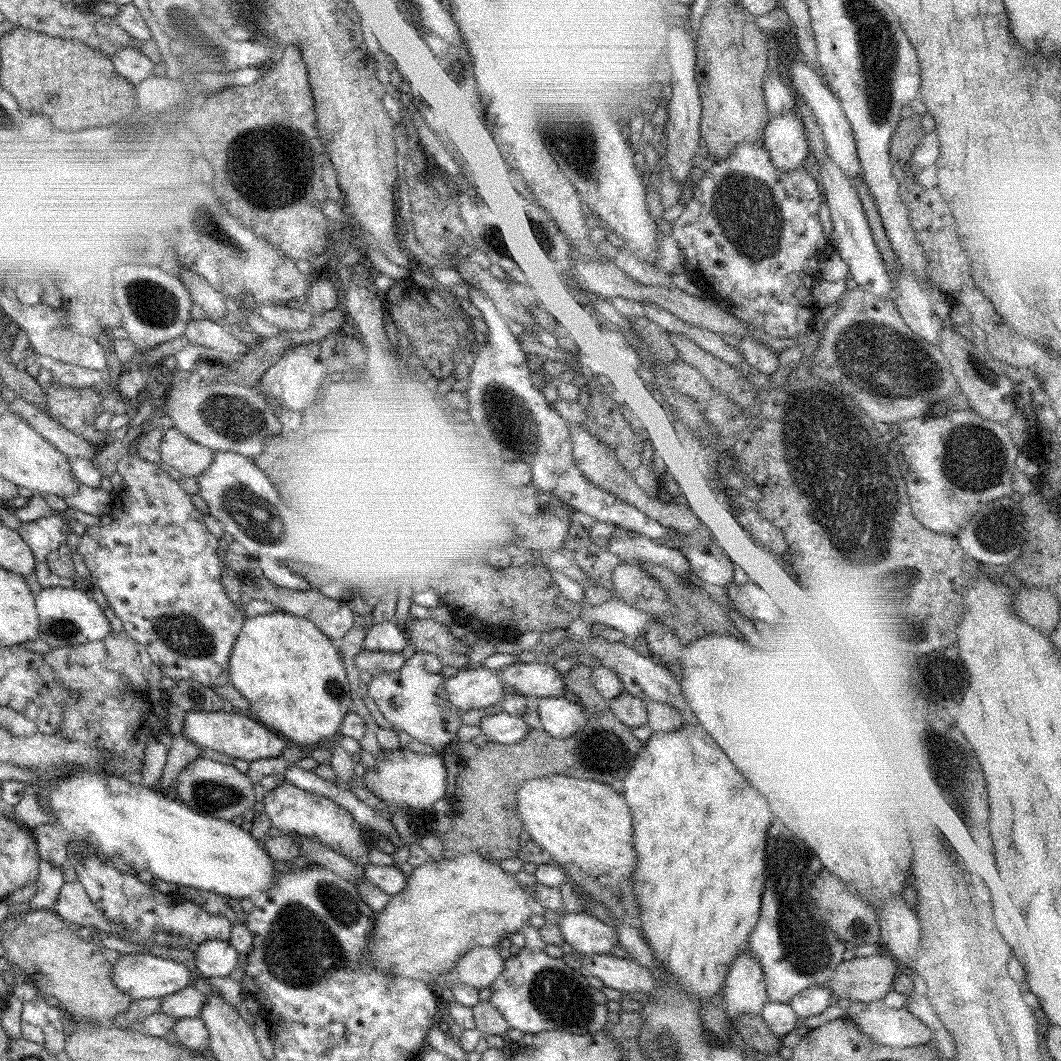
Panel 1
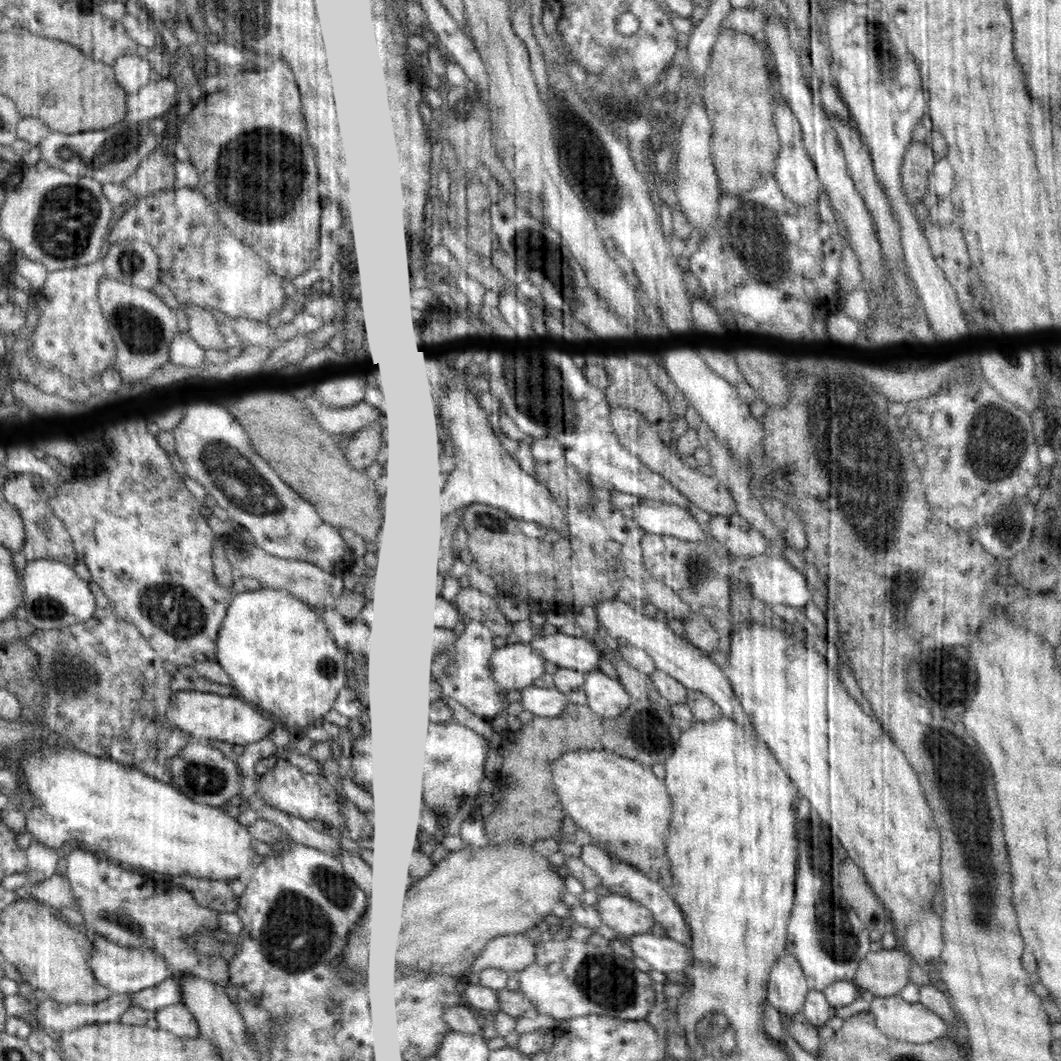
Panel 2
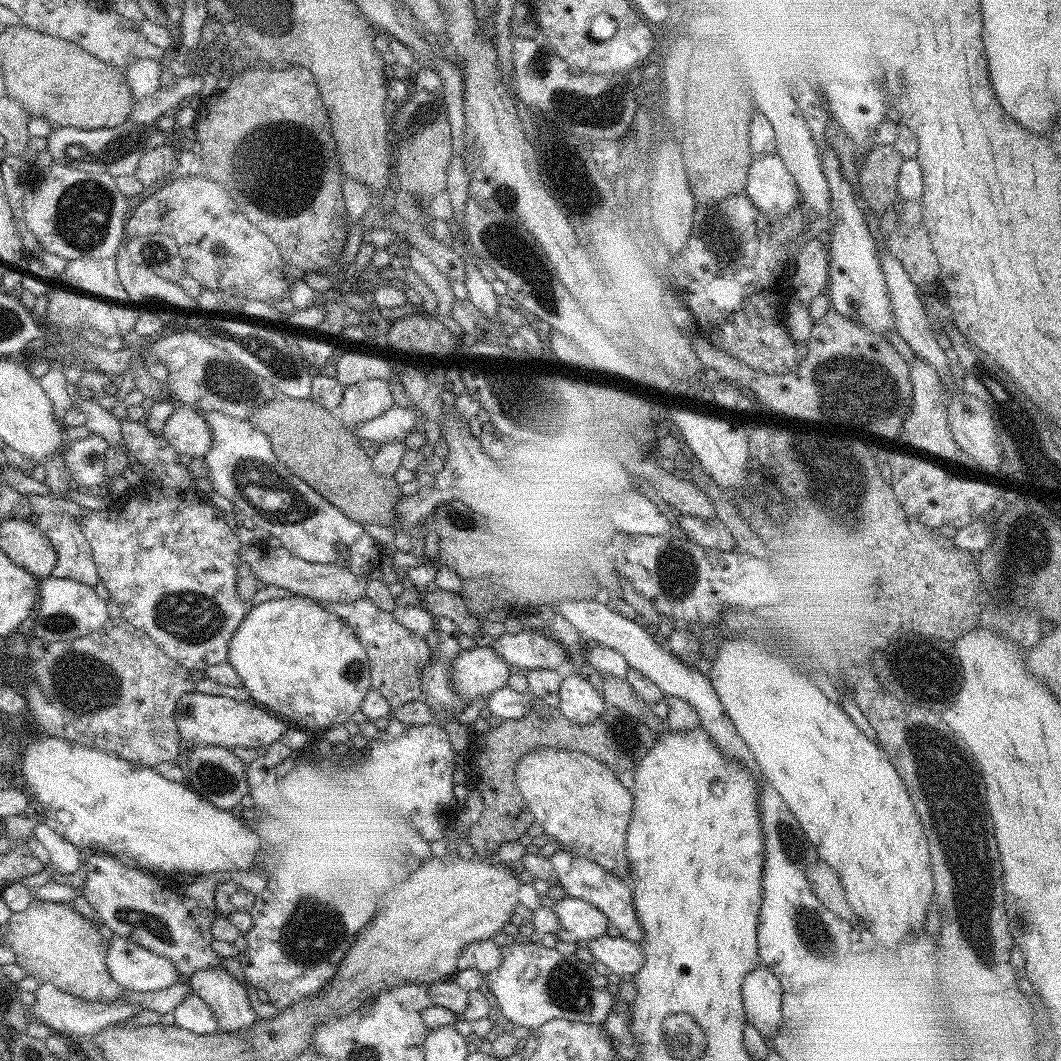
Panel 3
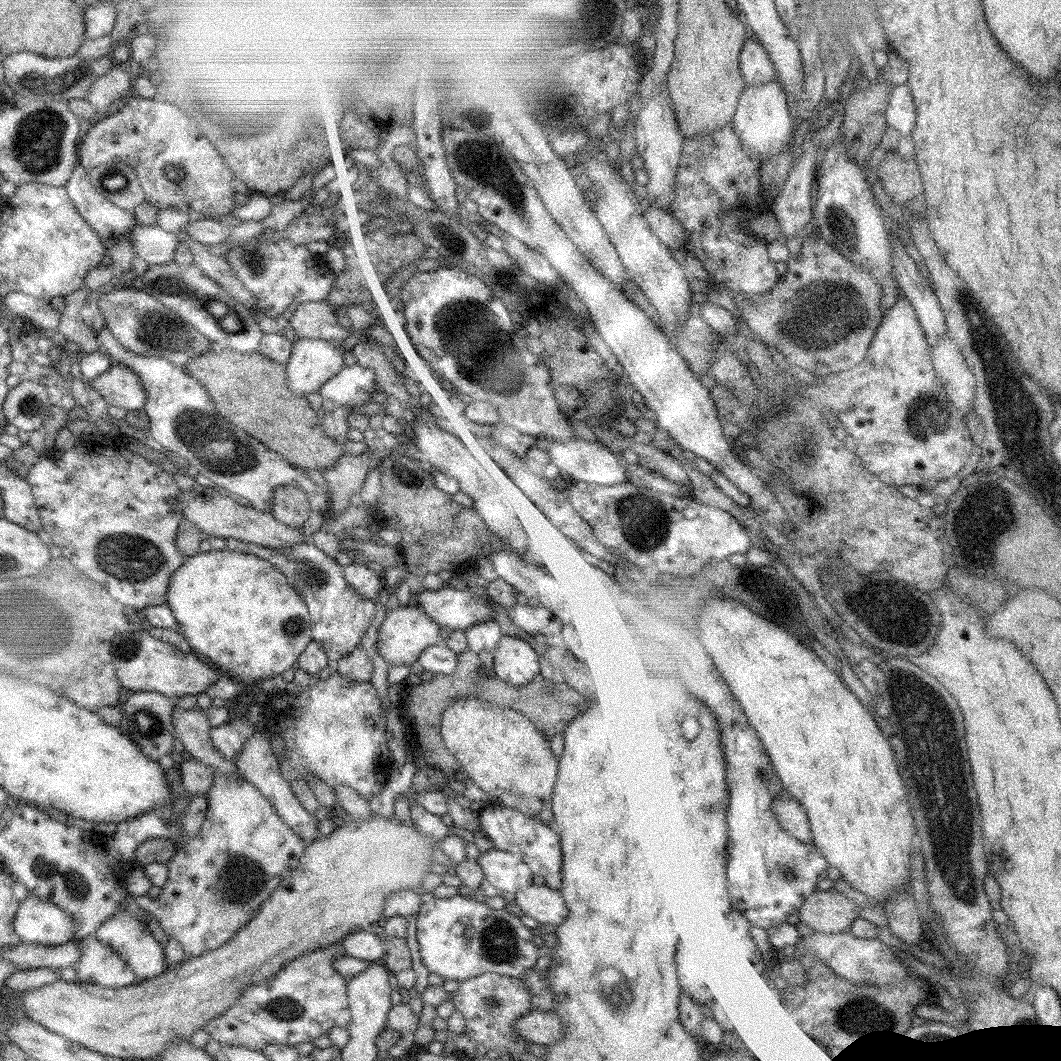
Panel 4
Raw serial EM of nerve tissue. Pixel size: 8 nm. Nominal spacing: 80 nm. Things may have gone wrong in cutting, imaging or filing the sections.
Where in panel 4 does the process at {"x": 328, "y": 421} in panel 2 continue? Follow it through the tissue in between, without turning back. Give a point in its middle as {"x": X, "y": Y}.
{"x": 354, "y": 384}

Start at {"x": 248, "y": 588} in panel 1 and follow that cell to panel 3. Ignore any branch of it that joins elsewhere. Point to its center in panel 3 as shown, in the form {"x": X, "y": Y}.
{"x": 328, "y": 582}

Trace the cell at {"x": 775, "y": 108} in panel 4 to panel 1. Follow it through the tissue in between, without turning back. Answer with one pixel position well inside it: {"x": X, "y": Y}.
{"x": 785, "y": 141}

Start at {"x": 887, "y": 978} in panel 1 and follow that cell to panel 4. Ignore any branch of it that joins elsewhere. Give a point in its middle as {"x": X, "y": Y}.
{"x": 826, "y": 911}

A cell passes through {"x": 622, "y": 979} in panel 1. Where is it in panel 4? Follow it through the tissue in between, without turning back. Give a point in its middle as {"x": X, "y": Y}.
{"x": 542, "y": 903}

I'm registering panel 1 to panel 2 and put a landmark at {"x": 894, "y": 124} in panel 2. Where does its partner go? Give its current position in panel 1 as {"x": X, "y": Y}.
{"x": 882, "y": 105}

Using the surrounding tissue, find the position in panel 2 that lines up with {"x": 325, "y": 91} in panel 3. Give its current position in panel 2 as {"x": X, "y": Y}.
{"x": 305, "y": 95}

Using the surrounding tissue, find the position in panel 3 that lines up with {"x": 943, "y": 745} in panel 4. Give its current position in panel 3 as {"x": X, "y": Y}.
{"x": 967, "y": 806}

